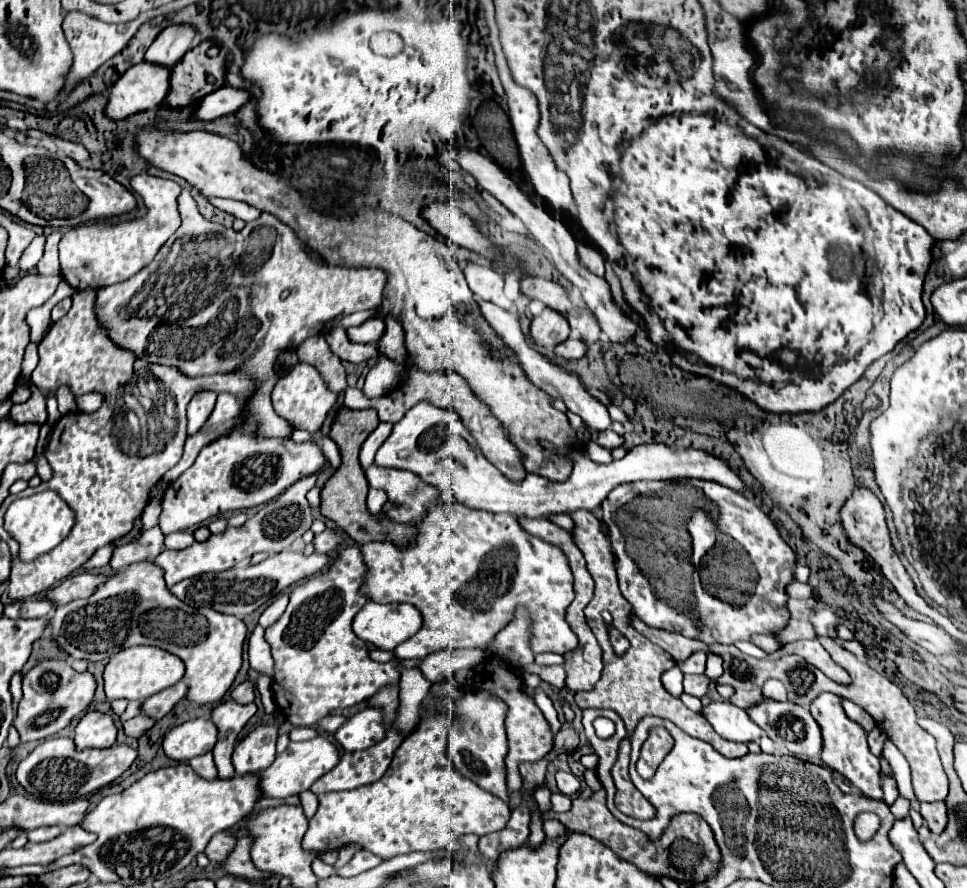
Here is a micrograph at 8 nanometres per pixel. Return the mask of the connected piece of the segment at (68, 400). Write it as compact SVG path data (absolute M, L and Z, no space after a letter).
M61 386L57 390L57 400L59 400L59 412L61 414L69 414L69 412L77 412L77 406L75 406L75 396L69 392L67 386Z

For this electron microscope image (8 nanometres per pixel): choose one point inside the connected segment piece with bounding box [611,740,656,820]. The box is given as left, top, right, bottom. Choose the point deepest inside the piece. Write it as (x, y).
(630, 801)

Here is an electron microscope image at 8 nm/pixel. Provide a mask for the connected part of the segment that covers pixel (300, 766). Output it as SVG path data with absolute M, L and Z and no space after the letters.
M317 736L309 742L291 742L283 754L275 758L275 762L259 772L259 790L261 798L289 798L303 790L309 790L311 784L329 772L339 762L337 746L331 744L327 738Z

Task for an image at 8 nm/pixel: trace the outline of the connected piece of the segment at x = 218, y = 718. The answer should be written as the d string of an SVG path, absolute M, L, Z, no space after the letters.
M225 700L225 702L221 702L213 708L211 720L219 730L219 740L213 748L219 778L233 778L235 776L235 768L231 764L231 754L233 754L233 748L235 748L235 740L255 712L257 712L255 704L245 704L243 706L243 704L237 704L233 700Z

